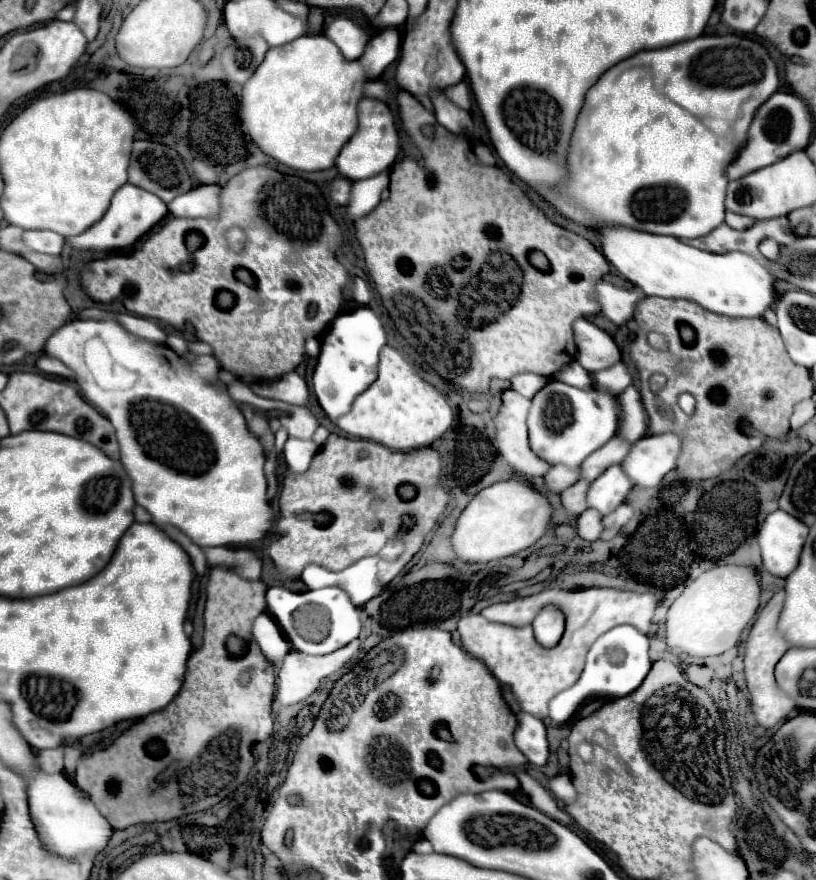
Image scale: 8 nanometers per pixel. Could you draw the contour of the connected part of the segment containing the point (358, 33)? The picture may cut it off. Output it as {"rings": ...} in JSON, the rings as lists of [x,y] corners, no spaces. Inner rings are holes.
{"rings":[[[335,19],[327,27],[327,37],[341,49],[345,59],[359,59],[371,41],[367,29],[359,27],[351,19]]]}

